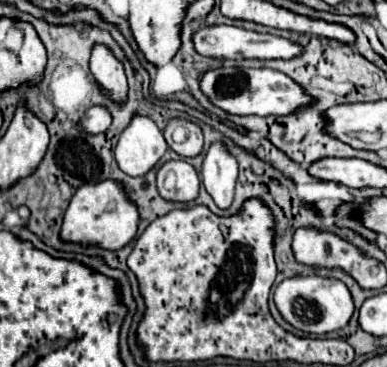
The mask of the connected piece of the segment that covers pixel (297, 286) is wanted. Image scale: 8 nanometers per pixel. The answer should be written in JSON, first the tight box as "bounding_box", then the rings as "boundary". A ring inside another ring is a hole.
{"bounding_box":[273,275,355,335],"boundary":[[[321,275],[285,279],[275,287],[273,299],[285,321],[289,321],[295,329],[303,333],[315,333],[315,335],[343,329],[355,311],[353,297],[347,285],[339,279],[321,277]]]}

